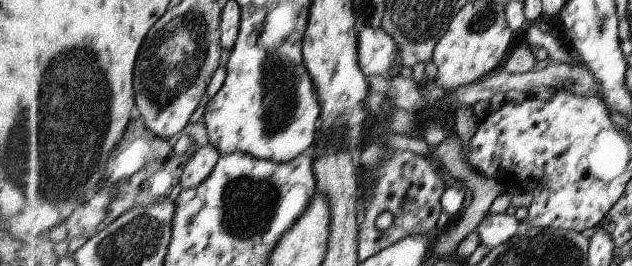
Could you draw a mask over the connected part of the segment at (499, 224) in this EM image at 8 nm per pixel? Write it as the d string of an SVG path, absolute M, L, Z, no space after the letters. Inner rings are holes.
M508 213L498 215L487 214L475 231L478 231L480 243L488 248L500 247L508 239L512 239L519 229L520 222Z

